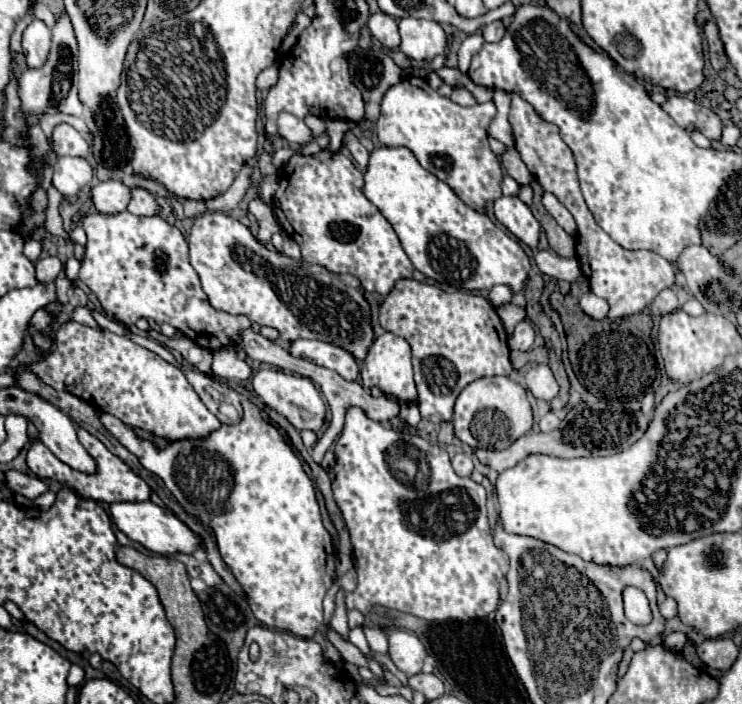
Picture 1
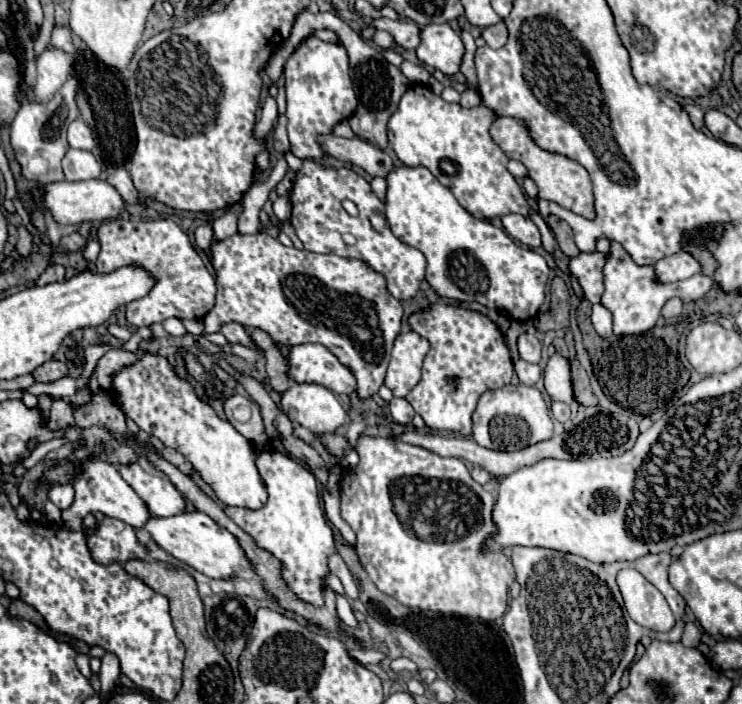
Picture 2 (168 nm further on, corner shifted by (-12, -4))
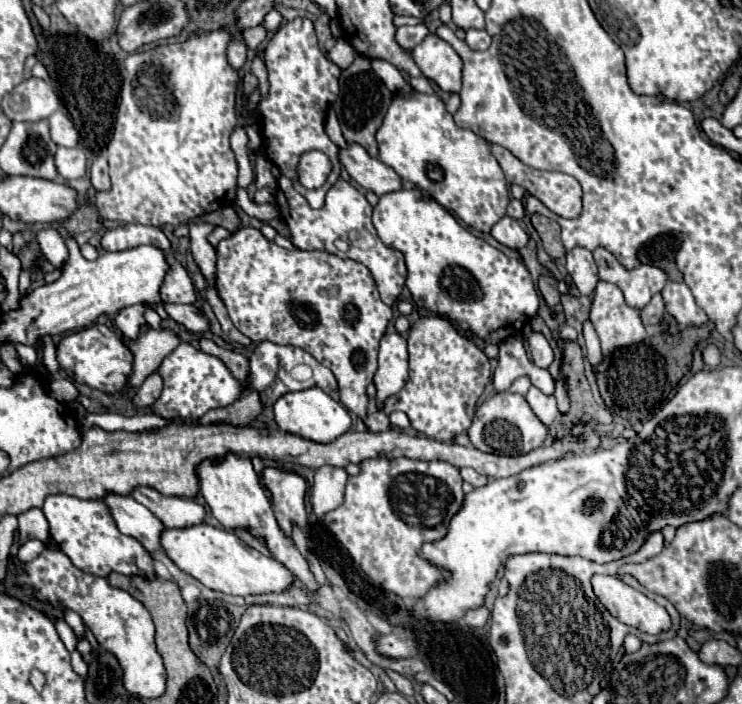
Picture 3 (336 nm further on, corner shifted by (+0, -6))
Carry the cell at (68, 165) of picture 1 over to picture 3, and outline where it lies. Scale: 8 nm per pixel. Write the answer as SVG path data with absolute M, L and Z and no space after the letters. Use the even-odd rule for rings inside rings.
M58 147L56 151L56 169L64 179L78 179L86 173L86 155L82 149Z

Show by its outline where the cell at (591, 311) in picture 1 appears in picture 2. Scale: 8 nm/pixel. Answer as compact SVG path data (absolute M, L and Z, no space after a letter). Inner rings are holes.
M596 303L592 307L592 323L594 323L594 329L598 331L600 337L612 335L612 313L602 303Z

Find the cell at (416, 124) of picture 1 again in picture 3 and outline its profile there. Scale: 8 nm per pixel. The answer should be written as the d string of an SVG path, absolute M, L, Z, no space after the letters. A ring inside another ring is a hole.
M418 91L394 97L376 141L382 163L392 167L404 181L426 191L468 227L490 233L492 225L506 215L510 201L508 183L490 151L490 143L470 129L456 127L440 97Z

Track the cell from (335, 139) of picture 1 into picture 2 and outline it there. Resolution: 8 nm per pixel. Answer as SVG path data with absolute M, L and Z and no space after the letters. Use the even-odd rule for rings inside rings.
M302 11L296 17L296 23L292 27L292 35L284 43L284 47L280 47L280 51L276 51L276 55L272 55L272 59L270 59L268 67L266 67L266 73L276 81L282 75L282 71L284 71L286 59L294 53L294 49L302 43L302 39L306 39L312 33L312 29L330 29L330 31L334 31L342 39L342 43L344 43L344 47L348 51L348 57L352 59L350 61L350 77L352 77L352 83L354 83L354 89L356 89L356 95L358 95L356 115L352 115L348 119L350 127L352 127L352 131L358 137L362 137L362 139L378 145L380 149L386 149L386 145L388 145L388 127L386 127L386 123L388 123L390 115L396 111L396 107L398 107L402 95L406 93L410 81L406 79L406 75L398 67L390 65L378 49L370 47L360 37L360 33L354 31L338 15L334 15L334 13L310 13L310 11Z

